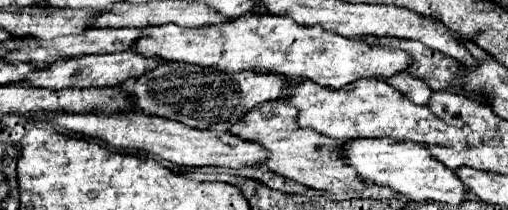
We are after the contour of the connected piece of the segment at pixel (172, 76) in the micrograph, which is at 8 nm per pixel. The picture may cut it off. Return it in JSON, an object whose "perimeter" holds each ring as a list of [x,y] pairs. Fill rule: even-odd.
{"perimeter":[[[167,63],[145,73],[143,77],[129,79],[121,85],[135,99],[135,107],[147,115],[157,115],[173,121],[181,121],[189,127],[227,131],[235,121],[241,121],[255,105],[281,99],[287,81],[271,73],[221,73],[217,69],[205,69],[191,63]]]}

